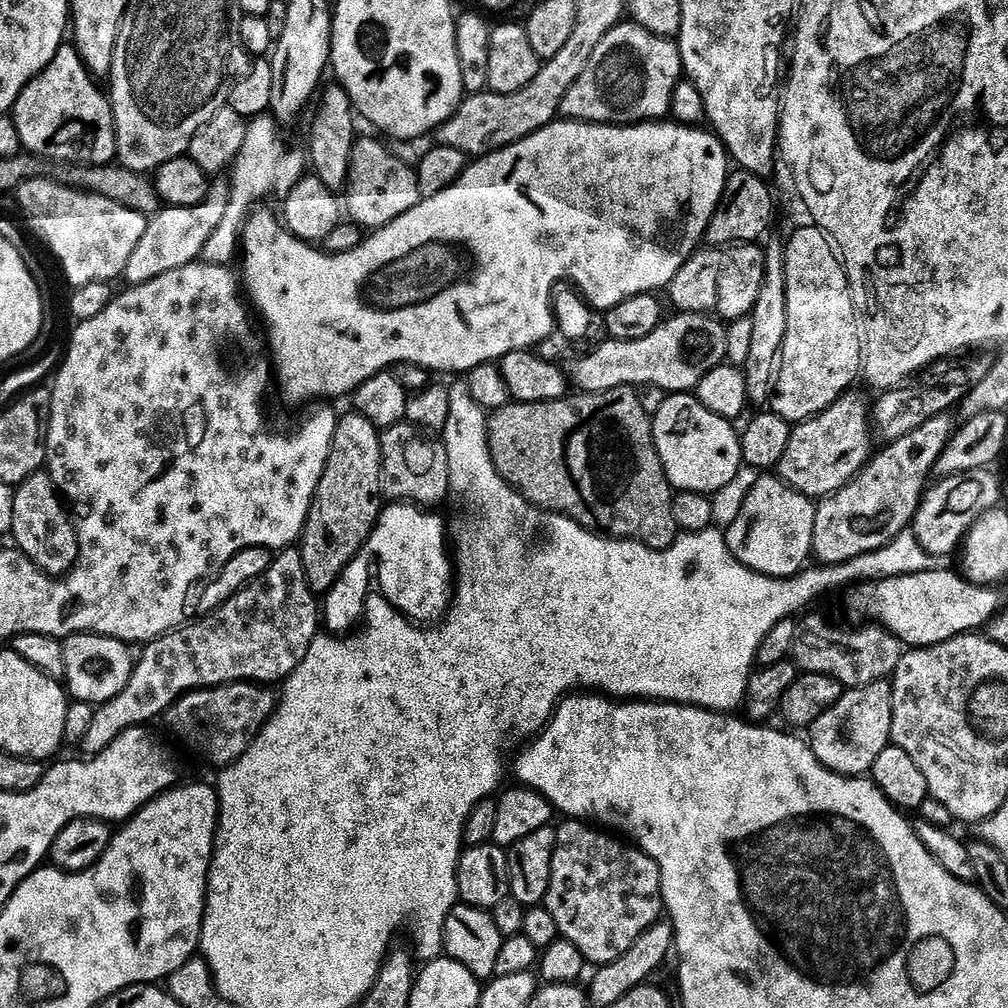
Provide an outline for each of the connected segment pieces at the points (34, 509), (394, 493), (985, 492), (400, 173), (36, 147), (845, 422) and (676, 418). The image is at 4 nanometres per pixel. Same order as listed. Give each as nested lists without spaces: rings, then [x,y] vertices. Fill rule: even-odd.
[[[47,471],[35,472],[15,485],[12,496],[12,536],[24,559],[34,562],[48,576],[64,576],[76,564],[80,543],[73,517],[64,509],[61,493]]]
[[[410,423],[395,424],[380,433],[382,474],[380,489],[388,502],[414,504],[425,510],[435,509],[435,504],[450,496],[448,482],[448,455],[443,439],[429,434]]]
[[[980,468],[959,476],[945,476],[937,479],[925,491],[924,499],[920,501],[916,516],[912,519],[910,531],[916,535],[926,554],[947,558],[952,551],[955,553],[980,516],[1001,503],[1000,484],[992,472]]]
[[[357,139],[352,148],[352,161],[348,167],[346,193],[346,216],[353,224],[365,230],[384,228],[402,214],[414,210],[421,202],[420,187],[415,167],[399,160],[386,145],[385,141]]]
[[[65,46],[58,50],[58,54],[54,54],[54,58],[49,62],[38,75],[25,86],[22,94],[16,100],[16,107],[12,109],[10,115],[14,126],[18,126],[18,138],[20,139],[20,147],[25,153],[33,156],[39,156],[42,160],[55,162],[56,164],[87,164],[89,166],[94,164],[110,164],[116,160],[116,123],[114,122],[114,114],[112,113],[111,99],[96,84],[88,67],[84,65],[84,60],[78,55],[75,47]]]
[[[852,395],[841,396],[824,412],[809,420],[802,420],[793,427],[790,446],[786,446],[786,454],[782,454],[778,475],[803,496],[831,496],[856,479],[874,455],[874,424],[870,419],[869,405],[864,405],[858,397]]]
[[[665,395],[662,410],[652,416],[652,437],[673,489],[717,494],[727,484],[735,482],[744,459],[740,449],[740,432],[732,428],[735,428],[733,421],[706,410],[695,395]]]

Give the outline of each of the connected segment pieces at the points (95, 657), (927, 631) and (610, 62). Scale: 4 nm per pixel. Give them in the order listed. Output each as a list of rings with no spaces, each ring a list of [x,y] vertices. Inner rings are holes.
[[[81,632],[78,636],[63,637],[62,643],[66,658],[66,674],[63,683],[73,701],[81,700],[99,706],[124,689],[134,667],[134,656],[128,653],[131,652],[129,645],[123,640]]]
[[[959,571],[915,572],[905,576],[890,576],[884,580],[874,580],[853,587],[852,608],[860,616],[869,616],[869,621],[888,629],[905,645],[912,648],[929,648],[931,644],[941,644],[955,636],[975,633],[991,624],[992,619],[1001,611],[1000,596],[995,587],[972,584]]]
[[[622,22],[594,46],[586,70],[578,74],[578,82],[562,98],[559,115],[590,124],[631,126],[660,122],[671,113],[674,90],[683,76],[680,49],[671,39],[650,34],[650,30],[637,24]]]

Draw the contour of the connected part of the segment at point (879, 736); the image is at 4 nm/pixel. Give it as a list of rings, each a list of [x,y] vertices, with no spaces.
[[[892,680],[870,682],[861,688],[847,689],[843,698],[807,728],[806,740],[822,766],[840,776],[864,778],[871,773],[878,754],[889,746],[893,714]]]

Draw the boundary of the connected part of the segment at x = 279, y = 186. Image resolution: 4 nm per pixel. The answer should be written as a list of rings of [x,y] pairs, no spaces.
[[[271,115],[255,117],[249,123],[246,142],[242,142],[242,150],[236,155],[236,162],[230,170],[231,194],[229,206],[218,228],[214,230],[216,244],[210,243],[204,250],[210,250],[216,254],[216,258],[227,265],[232,255],[237,255],[242,244],[242,233],[248,222],[250,213],[263,202],[267,196],[277,192],[280,198],[288,195],[288,192],[300,181],[306,172],[306,156],[296,148],[287,148],[280,141],[276,133],[278,124]]]

